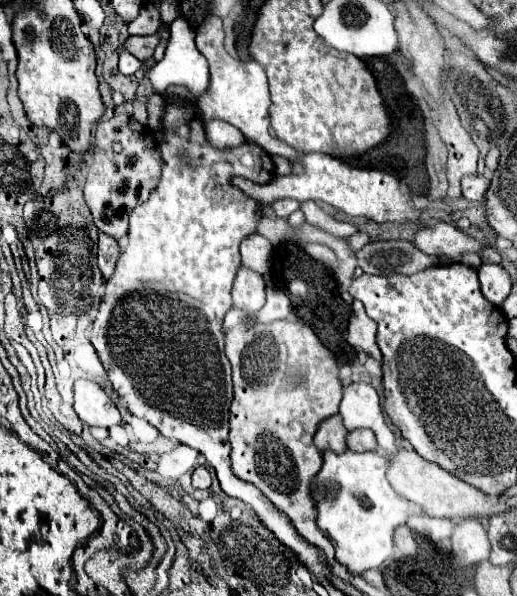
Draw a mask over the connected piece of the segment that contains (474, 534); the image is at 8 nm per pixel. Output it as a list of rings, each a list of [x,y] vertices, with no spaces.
[[[477,518],[463,520],[455,526],[451,544],[453,544],[453,554],[457,558],[457,564],[461,566],[479,564],[489,558],[491,548],[489,548],[487,532]]]

